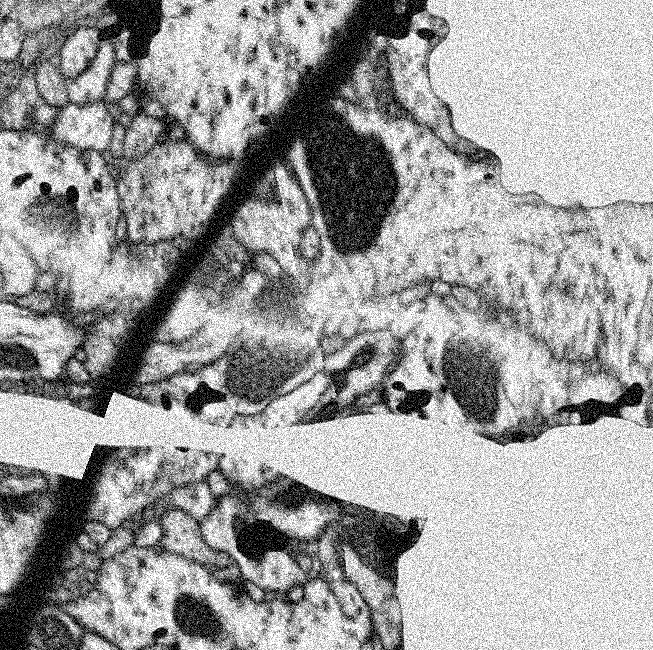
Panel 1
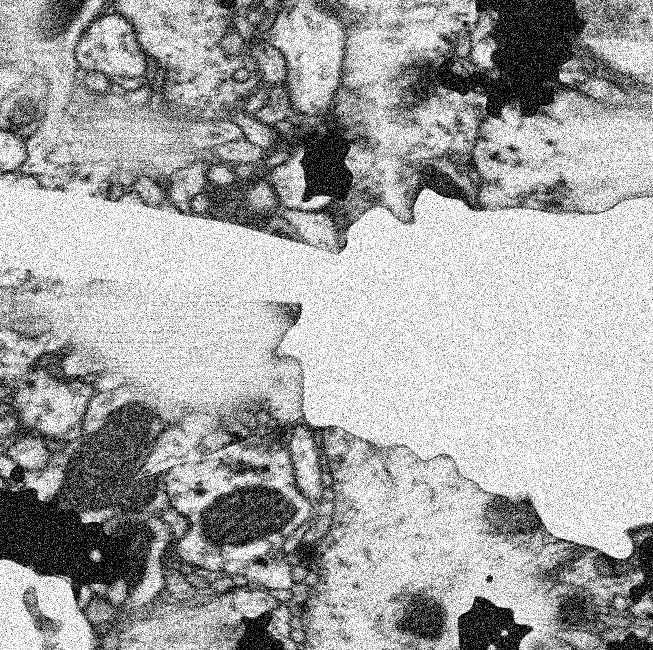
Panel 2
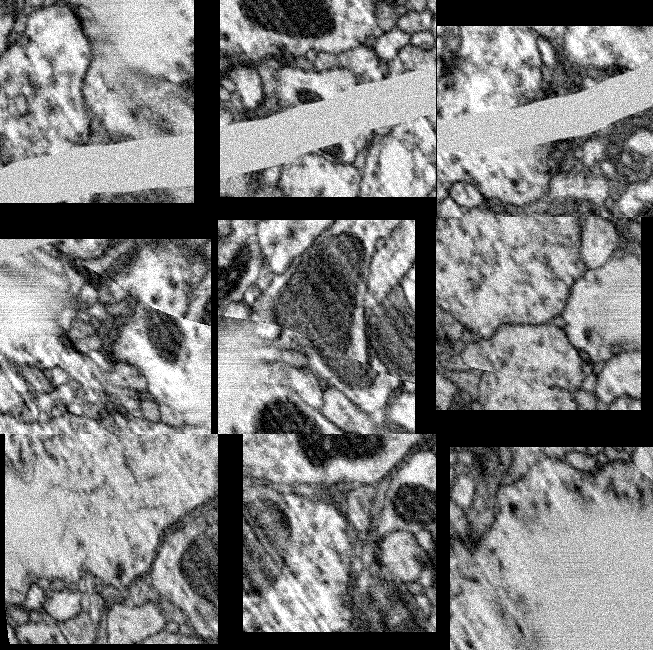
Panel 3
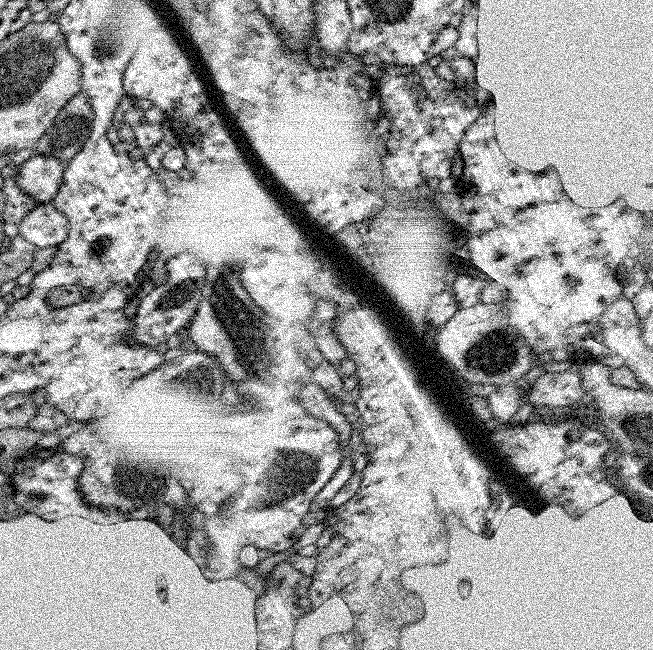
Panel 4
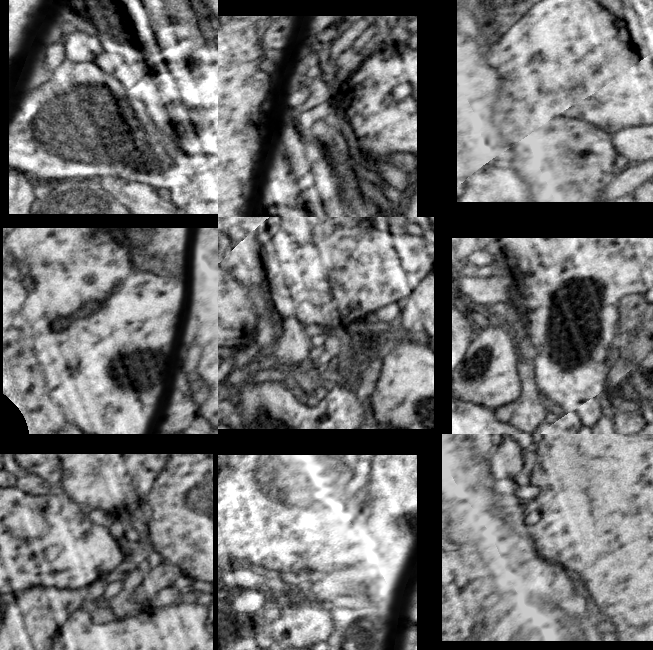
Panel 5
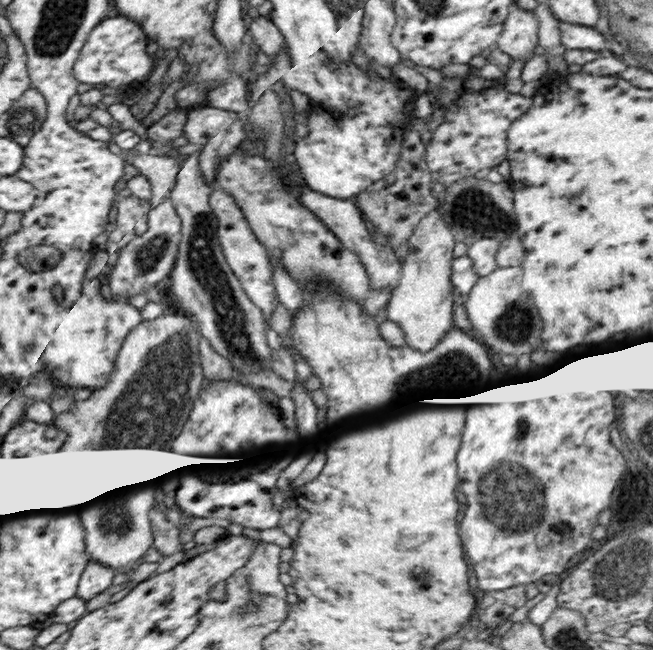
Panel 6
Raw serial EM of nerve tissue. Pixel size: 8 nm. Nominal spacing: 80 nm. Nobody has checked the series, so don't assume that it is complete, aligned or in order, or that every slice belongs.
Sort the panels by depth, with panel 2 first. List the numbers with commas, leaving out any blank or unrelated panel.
2, 6, 4, 1, 3, 5

